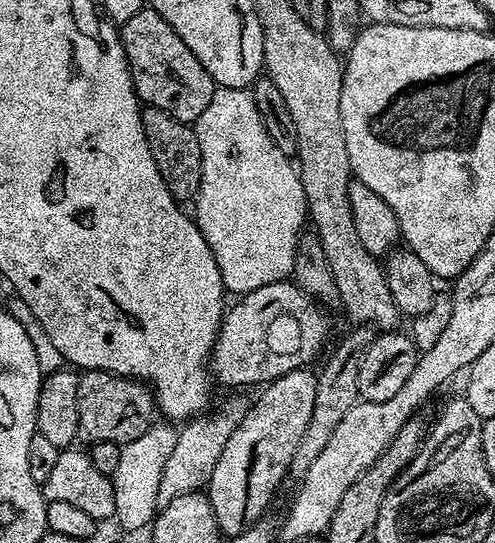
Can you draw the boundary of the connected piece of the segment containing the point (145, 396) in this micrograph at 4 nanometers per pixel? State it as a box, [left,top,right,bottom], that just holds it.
[77,371,156,446]

